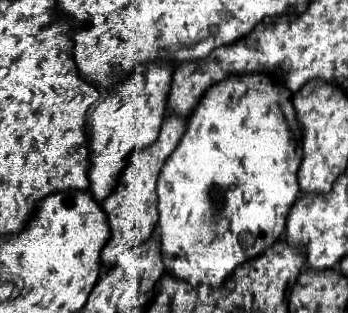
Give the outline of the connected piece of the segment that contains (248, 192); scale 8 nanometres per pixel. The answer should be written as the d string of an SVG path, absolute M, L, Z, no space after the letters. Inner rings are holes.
M264 72L228 76L206 90L158 178L158 224L164 264L170 274L190 284L222 284L238 264L258 256L282 236L286 216L300 194L296 174L302 162L302 130L298 126L292 92Z

